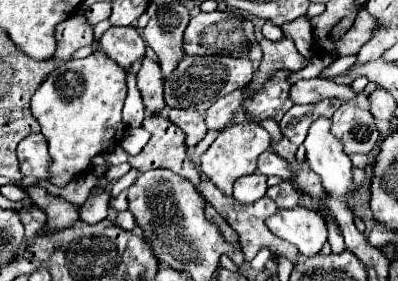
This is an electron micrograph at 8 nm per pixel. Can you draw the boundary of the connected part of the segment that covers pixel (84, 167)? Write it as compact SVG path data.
M102 51L88 55L86 59L60 61L58 67L32 95L30 107L34 119L40 123L40 133L48 139L50 149L50 177L48 183L66 187L78 175L92 169L92 159L104 153L108 147L122 143L124 123L122 105L126 99L126 71L110 61Z

